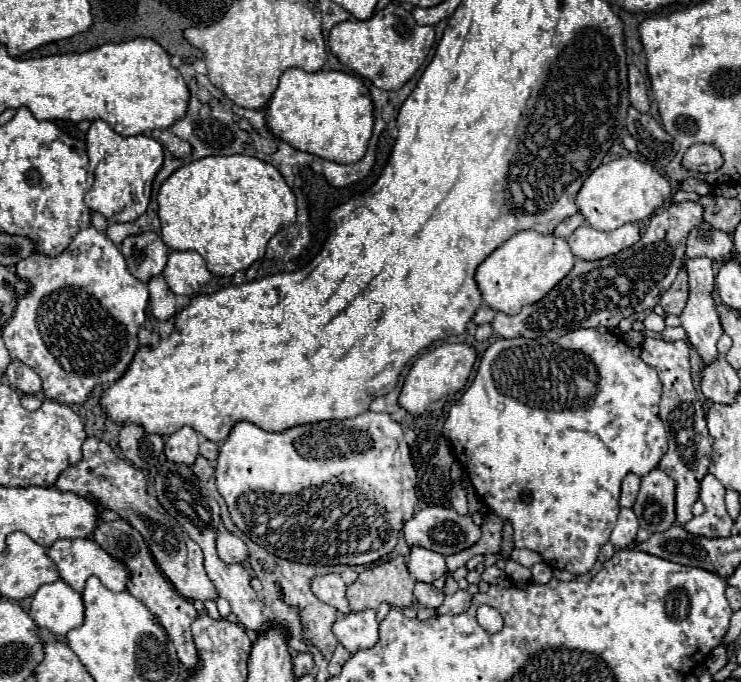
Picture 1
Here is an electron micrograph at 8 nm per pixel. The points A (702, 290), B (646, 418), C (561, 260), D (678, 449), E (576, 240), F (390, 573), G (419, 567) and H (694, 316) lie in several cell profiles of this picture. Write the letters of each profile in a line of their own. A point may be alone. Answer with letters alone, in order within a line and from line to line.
A H
B
C
D
E
F
G

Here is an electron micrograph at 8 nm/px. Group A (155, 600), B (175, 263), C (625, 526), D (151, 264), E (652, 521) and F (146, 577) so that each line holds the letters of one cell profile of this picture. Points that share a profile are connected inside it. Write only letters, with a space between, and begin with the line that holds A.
A F
B
C
D
E

